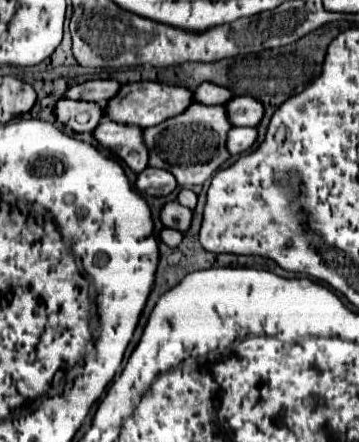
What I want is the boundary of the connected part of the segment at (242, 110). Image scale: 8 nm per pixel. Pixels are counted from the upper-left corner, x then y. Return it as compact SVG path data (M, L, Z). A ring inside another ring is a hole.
M233 97L223 107L233 127L255 127L263 117L263 105L253 97Z

